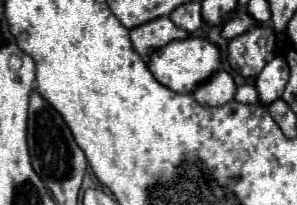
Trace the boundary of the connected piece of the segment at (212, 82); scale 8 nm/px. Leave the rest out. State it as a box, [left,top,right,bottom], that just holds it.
[193,71,237,107]

